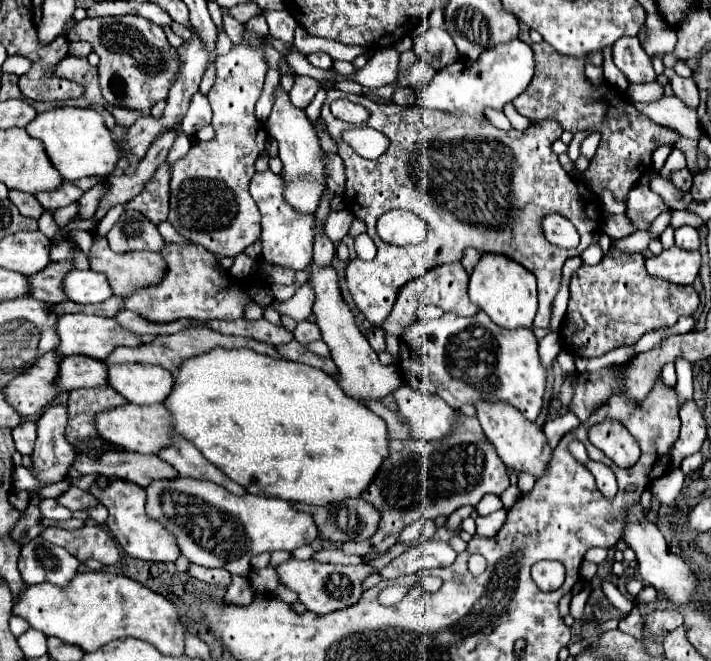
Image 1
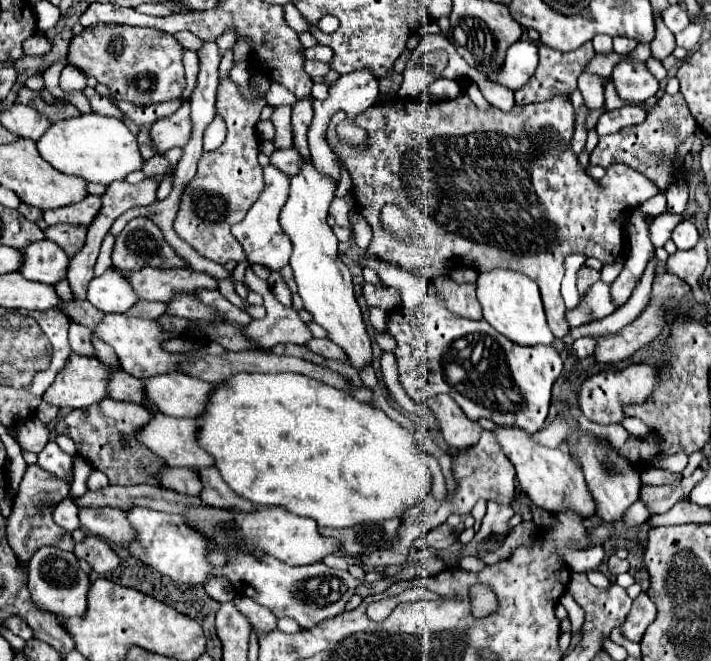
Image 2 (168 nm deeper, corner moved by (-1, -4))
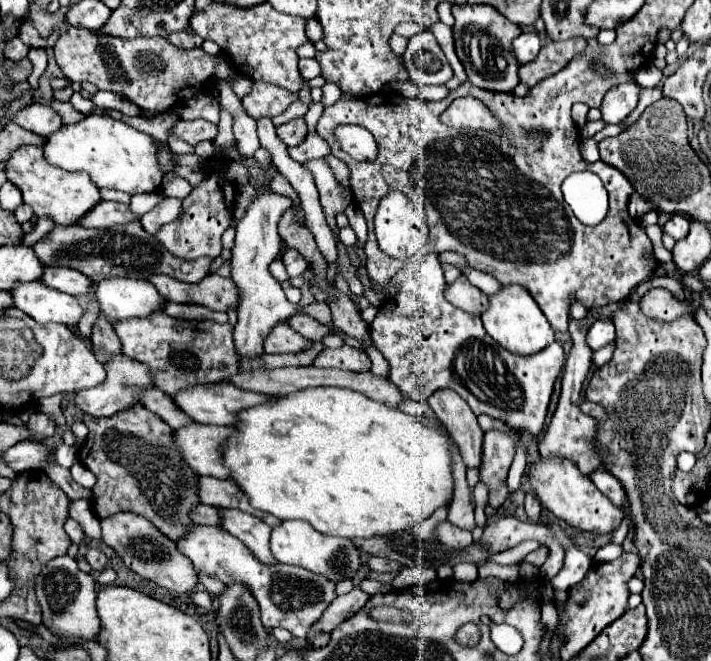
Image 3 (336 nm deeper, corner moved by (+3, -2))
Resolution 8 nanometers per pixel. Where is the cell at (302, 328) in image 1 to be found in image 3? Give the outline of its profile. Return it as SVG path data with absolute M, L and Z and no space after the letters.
M343 345L341 349L323 349L321 355L313 363L315 367L335 367L345 371L363 373L371 369L371 361L361 349L353 349L349 345Z

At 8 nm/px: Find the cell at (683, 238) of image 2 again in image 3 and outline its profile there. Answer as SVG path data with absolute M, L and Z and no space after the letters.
M675 213L675 215L671 215L671 219L665 223L663 231L669 233L671 237L675 237L675 239L683 239L683 237L689 233L689 219L687 219L685 215L681 215L681 213Z

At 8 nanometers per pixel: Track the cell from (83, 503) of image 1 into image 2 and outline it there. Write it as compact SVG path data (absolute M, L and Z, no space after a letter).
M81 507L79 509L81 527L91 531L93 535L107 537L115 543L127 547L127 543L135 537L133 527L129 525L123 509L113 507Z

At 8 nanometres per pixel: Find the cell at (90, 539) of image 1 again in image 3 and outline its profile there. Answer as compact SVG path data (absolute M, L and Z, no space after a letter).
M89 549L87 555L85 555L85 559L91 565L91 569L95 569L95 571L101 571L105 567L105 563L107 563L107 557L99 549Z

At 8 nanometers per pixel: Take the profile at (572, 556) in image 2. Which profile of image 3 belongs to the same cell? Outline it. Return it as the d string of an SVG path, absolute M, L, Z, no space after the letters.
M524 541L511 549L491 555L490 557L479 561L476 566L479 568L488 561L501 565L519 564L527 554L538 549L539 547L540 544L537 541Z

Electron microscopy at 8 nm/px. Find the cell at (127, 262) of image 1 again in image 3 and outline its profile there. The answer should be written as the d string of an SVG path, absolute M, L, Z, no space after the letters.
M209 273L199 283L183 283L165 275L153 275L149 281L163 297L175 303L197 303L213 311L229 311L231 307L237 307L237 287L233 287L233 279L221 275Z

